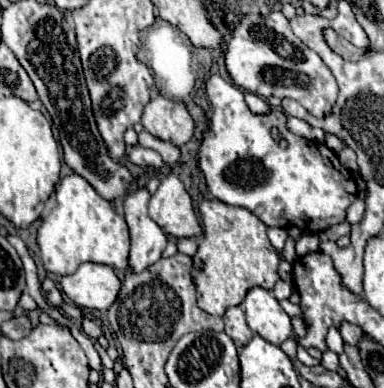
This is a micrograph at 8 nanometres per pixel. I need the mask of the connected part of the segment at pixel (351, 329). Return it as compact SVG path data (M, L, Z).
M343 322L341 326L339 326L339 332L341 332L341 336L343 336L343 340L347 342L347 344L357 344L359 340L361 340L361 336L363 336L363 330L359 328L359 326L355 326L355 324L349 324L349 322Z

